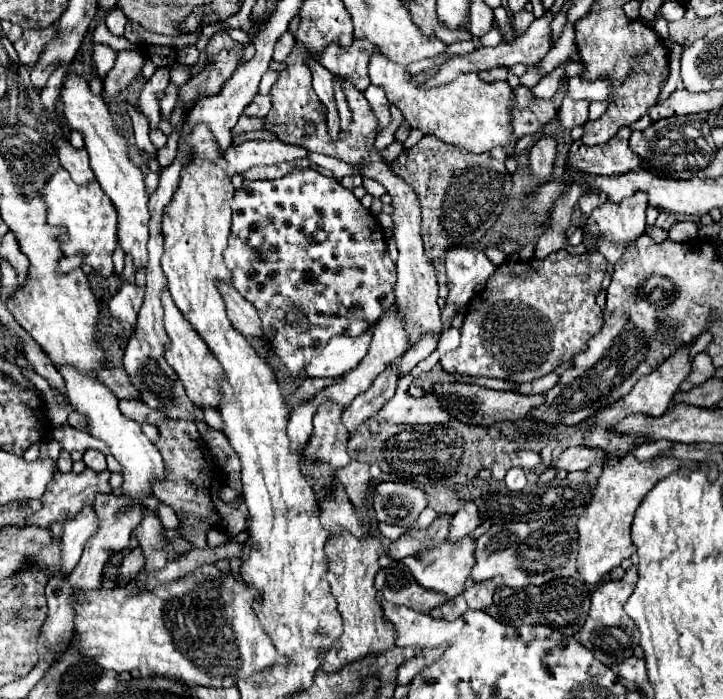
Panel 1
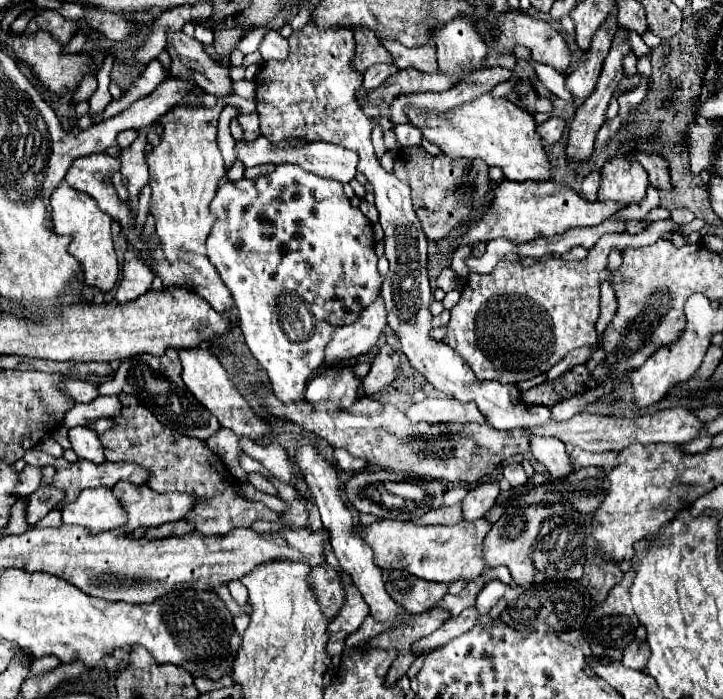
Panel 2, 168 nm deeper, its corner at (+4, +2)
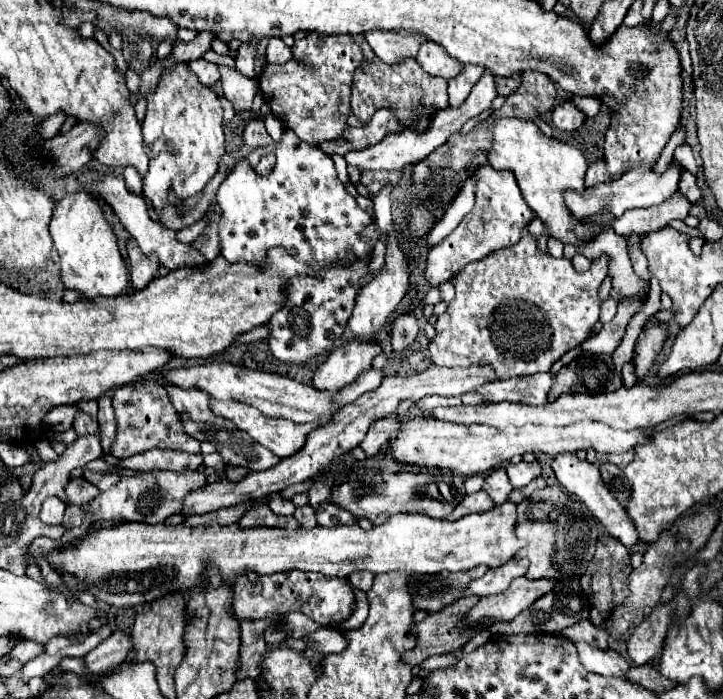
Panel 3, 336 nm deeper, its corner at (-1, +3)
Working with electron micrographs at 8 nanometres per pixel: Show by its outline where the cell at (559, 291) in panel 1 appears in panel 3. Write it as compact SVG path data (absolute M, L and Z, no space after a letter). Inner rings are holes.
M526 229L518 245L500 249L486 257L464 267L454 279L456 297L448 303L446 313L436 321L436 335L430 341L430 357L440 367L468 367L472 363L490 363L496 369L498 379L510 379L520 375L534 375L540 371L550 371L550 367L570 349L578 347L588 339L590 329L598 321L600 297L598 287L606 279L608 259L600 257L592 261L586 273L576 273L568 259L556 259L550 253L544 253L536 245Z

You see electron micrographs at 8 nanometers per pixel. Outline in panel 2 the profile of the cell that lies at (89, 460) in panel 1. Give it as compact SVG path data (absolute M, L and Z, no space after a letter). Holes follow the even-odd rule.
M89 426L69 428L69 440L71 440L73 450L79 458L89 460L93 464L103 464L105 462L101 440L99 440L99 436L93 428L89 428Z

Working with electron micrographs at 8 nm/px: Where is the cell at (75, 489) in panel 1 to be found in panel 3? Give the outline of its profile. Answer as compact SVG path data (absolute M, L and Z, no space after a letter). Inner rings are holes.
M150 449L140 455L132 455L124 459L120 465L134 471L152 471L152 469L198 469L202 465L202 455L190 455L184 451L168 451L168 449Z

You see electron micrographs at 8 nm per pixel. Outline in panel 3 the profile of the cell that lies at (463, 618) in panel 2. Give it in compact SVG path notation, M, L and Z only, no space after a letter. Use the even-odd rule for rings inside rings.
M518 577L510 583L510 587L500 595L482 597L480 603L470 609L466 615L466 625L478 623L484 619L494 621L512 621L520 611L530 607L536 599L550 593L554 589L554 579L528 579Z

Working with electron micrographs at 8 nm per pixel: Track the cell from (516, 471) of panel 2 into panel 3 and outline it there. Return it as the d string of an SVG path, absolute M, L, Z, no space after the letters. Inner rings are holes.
M520 461L516 465L508 465L508 479L512 483L512 487L524 487L528 485L532 479L540 477L542 473L542 467L538 461L532 461L532 463L526 463L526 461Z

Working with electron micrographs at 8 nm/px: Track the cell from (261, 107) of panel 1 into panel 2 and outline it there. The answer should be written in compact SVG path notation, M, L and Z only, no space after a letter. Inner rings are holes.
M251 112L251 114L239 114L237 116L243 132L245 132L245 140L255 140L261 136L259 132L259 114Z

